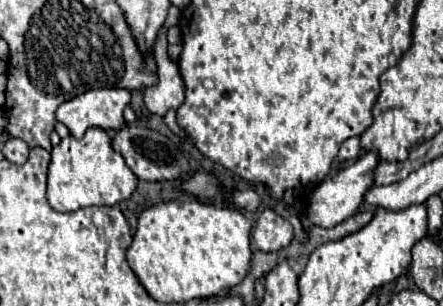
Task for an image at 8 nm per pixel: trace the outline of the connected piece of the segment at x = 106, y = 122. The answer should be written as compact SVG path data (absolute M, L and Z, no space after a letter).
M101 88L79 94L57 108L57 120L63 122L75 138L81 138L87 128L117 132L123 128L123 110L131 96L121 88Z

